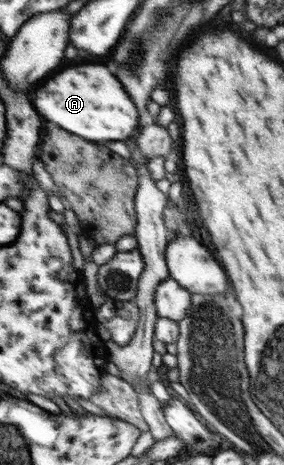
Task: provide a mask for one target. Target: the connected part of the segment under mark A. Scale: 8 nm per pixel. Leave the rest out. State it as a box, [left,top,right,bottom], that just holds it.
[34,64,136,144]

